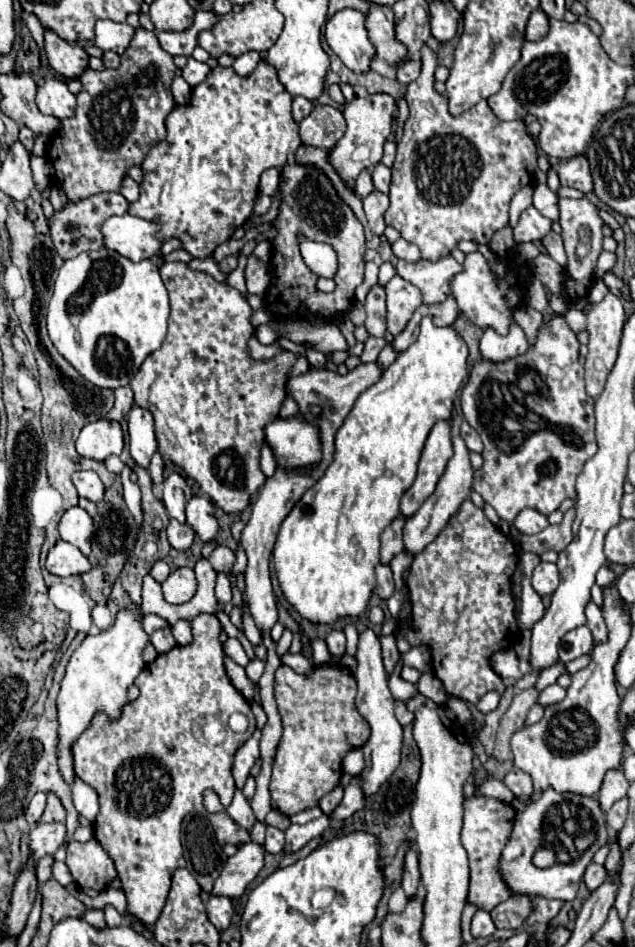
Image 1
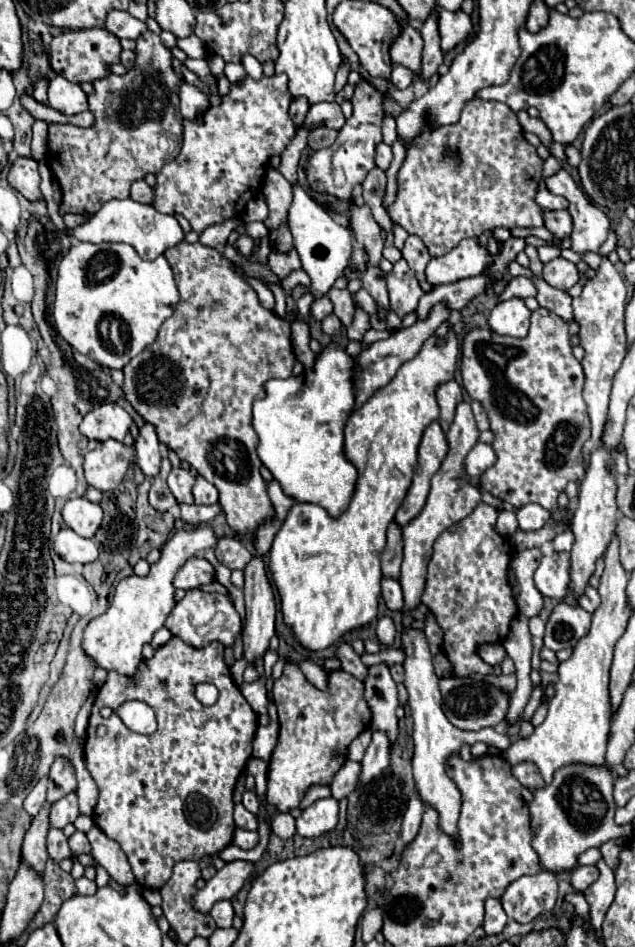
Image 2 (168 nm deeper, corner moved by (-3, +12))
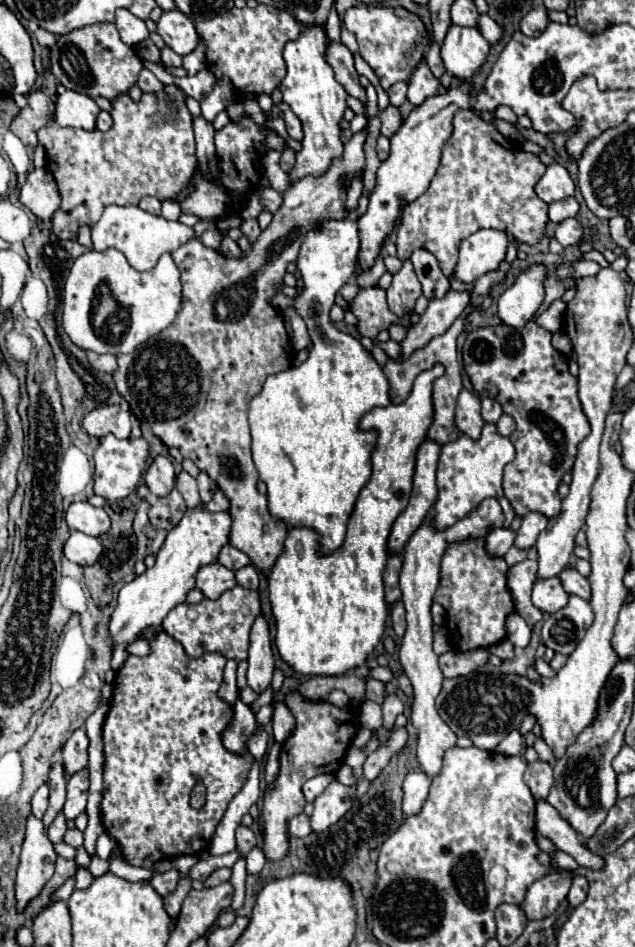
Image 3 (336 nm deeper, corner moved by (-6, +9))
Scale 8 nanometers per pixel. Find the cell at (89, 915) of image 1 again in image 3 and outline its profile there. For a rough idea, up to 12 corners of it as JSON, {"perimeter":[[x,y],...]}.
{"perimeter":[[86,867],[76,869],[76,889],[86,889],[92,875]]}

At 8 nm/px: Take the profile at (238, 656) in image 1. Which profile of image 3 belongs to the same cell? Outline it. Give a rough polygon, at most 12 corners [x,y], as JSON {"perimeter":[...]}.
{"perimeter":[[238,699],[234,717],[222,731],[222,745],[234,755],[248,751],[258,723],[250,707]]}

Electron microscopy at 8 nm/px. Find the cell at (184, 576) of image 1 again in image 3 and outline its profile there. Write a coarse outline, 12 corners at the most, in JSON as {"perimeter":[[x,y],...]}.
{"perimeter":[[220,563],[198,571],[196,587],[218,599],[236,585],[234,571]]}

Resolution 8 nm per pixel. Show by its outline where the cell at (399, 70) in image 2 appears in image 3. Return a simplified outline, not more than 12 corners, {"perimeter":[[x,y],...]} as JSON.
{"perimeter":[[402,81],[386,91],[390,105],[400,107],[406,101],[408,85]]}

